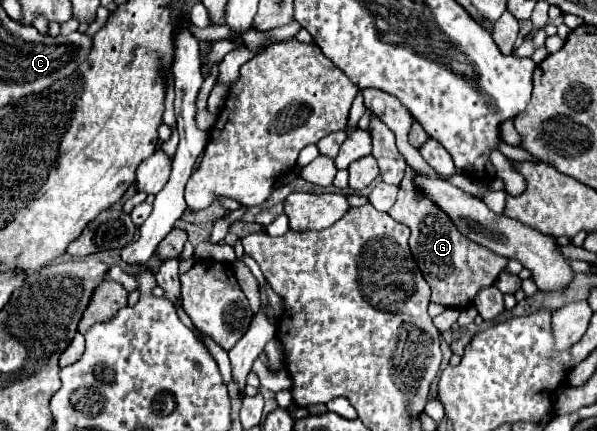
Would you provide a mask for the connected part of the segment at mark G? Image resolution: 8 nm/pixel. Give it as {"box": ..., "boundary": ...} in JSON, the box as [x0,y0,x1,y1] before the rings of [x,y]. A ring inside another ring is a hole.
{"box":[389,169,507,309],"boundary":[[[409,169],[403,177],[403,183],[399,187],[399,195],[395,205],[389,209],[389,215],[407,225],[411,231],[409,237],[409,247],[411,253],[417,261],[417,267],[421,269],[425,281],[431,287],[431,301],[441,303],[445,307],[455,307],[455,309],[467,309],[473,305],[475,295],[491,287],[497,279],[497,275],[503,271],[507,261],[503,257],[497,257],[495,253],[489,253],[489,249],[465,239],[453,221],[441,213],[429,199],[421,197],[417,191],[413,191],[413,169]]]}

